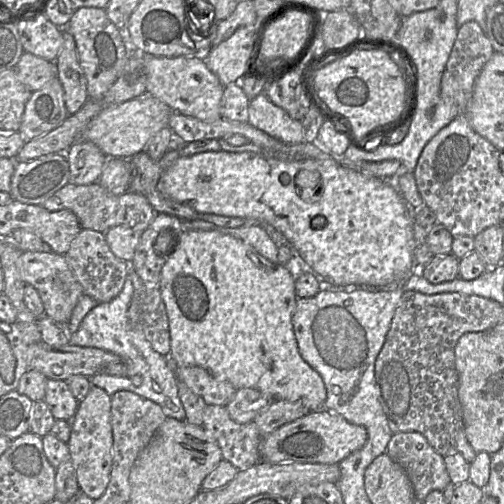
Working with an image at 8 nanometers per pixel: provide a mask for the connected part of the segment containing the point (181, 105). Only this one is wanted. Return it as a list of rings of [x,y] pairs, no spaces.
[[[144,55],[144,66],[147,94],[166,103],[172,111],[207,122],[221,118],[224,85],[207,67],[202,56]]]

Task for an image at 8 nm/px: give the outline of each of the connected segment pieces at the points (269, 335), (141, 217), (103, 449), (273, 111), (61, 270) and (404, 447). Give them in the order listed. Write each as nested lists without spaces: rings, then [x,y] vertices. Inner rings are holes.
[[[218,230],[186,231],[183,233],[178,245],[169,256],[161,270],[158,287],[165,304],[169,322],[170,354],[173,366],[198,366],[211,373],[214,377],[230,382],[236,390],[242,388],[257,389],[272,400],[302,401],[310,411],[324,408],[327,397],[325,384],[317,371],[315,371],[301,357],[292,325],[292,315],[296,307],[294,277],[284,264],[273,263],[259,254],[250,244],[232,235]]]
[[[98,182],[88,185],[66,184],[42,205],[48,211],[68,209],[72,211],[82,229],[92,229],[102,233],[110,228],[125,225],[138,233],[144,232],[156,215],[147,198],[131,189],[121,195],[114,195]]]
[[[92,385],[86,397],[78,403],[70,428],[67,445],[80,492],[96,500],[107,488],[112,467],[111,396],[102,388]]]
[[[262,92],[249,101],[248,123],[269,136],[288,144],[304,140],[302,123],[272,103]]]
[[[25,251],[21,253],[21,277],[39,293],[44,305],[44,315],[57,324],[68,324],[72,311],[83,293],[64,255],[50,252]]]
[[[418,432],[392,435],[386,453],[406,471],[416,499],[424,501],[433,490],[444,491],[451,479],[444,457]]]

